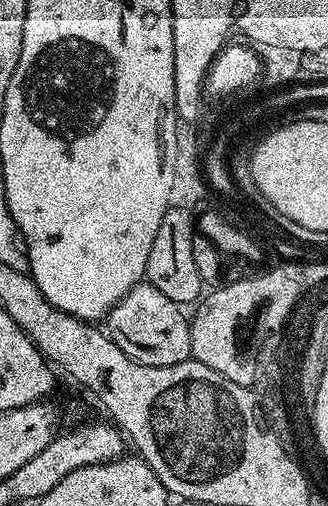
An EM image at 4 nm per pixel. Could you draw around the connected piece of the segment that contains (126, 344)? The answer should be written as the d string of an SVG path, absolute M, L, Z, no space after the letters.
M145 280L131 288L116 305L110 309L104 319L104 329L119 348L132 360L149 366L167 366L180 364L191 357L190 353L190 324L187 315L184 316L179 303L169 300L151 282Z

